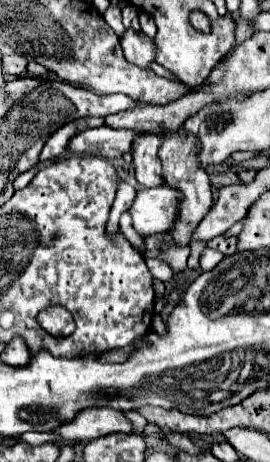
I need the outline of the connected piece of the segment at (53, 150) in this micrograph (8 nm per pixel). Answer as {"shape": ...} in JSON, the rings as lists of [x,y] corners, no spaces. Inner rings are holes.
{"shape":[[[87,117],[87,119],[79,119],[75,123],[67,123],[63,125],[43,147],[41,151],[41,161],[47,161],[47,159],[55,159],[59,155],[63,155],[67,151],[67,143],[79,133],[79,131],[85,131],[89,127],[101,127],[105,125],[101,117]]]}

